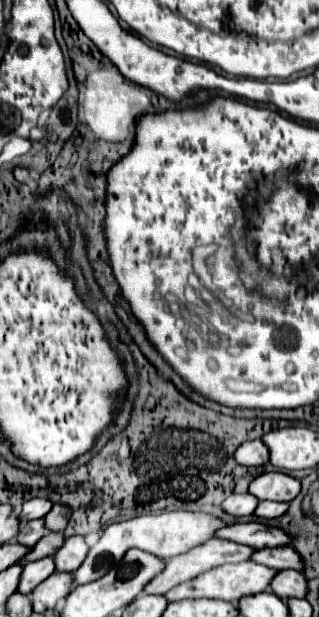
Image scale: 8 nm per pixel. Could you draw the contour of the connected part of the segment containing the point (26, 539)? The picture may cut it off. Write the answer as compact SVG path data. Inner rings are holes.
M37 518L33 522L21 522L17 542L25 546L35 546L35 542L39 542L39 538L43 538L47 532L49 530L43 526L43 518Z

